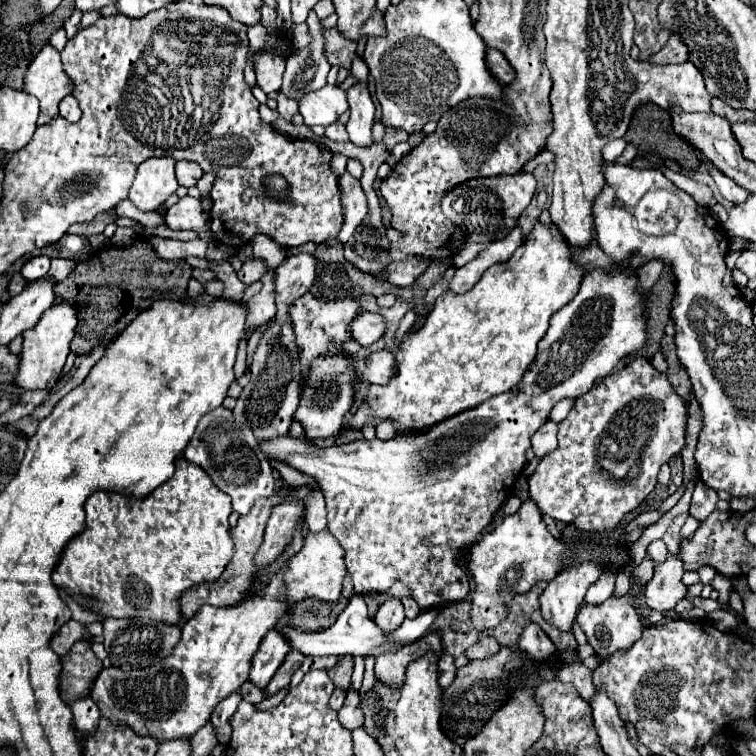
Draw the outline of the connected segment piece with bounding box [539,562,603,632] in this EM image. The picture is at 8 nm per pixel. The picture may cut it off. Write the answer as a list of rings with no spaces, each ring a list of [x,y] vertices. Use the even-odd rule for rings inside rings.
[[[585,562],[575,568],[559,572],[539,596],[539,606],[545,622],[561,632],[571,630],[577,610],[591,584],[601,576],[601,566],[595,562]]]

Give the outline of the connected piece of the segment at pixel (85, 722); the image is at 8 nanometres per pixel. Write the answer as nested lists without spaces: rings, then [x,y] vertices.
[[[87,696],[81,700],[75,700],[71,704],[71,712],[73,712],[73,722],[75,722],[75,730],[83,736],[95,732],[95,728],[99,726],[99,718],[101,712],[97,708],[97,704]]]

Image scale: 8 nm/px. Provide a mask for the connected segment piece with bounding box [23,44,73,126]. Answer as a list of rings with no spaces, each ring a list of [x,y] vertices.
[[[43,46],[35,60],[29,64],[27,74],[23,78],[23,92],[35,96],[39,100],[41,112],[37,124],[49,124],[51,118],[59,116],[57,104],[71,94],[73,82],[63,72],[61,56],[53,46]]]

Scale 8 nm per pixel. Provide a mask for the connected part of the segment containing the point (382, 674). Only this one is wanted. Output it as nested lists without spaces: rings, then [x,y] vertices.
[[[427,634],[425,638],[421,638],[419,642],[413,642],[411,646],[395,652],[395,654],[383,654],[375,660],[375,676],[387,684],[389,688],[397,688],[403,686],[405,680],[405,672],[407,672],[407,664],[411,664],[411,660],[415,658],[423,658],[429,650],[435,650],[435,656],[441,656],[441,640],[435,634]]]

